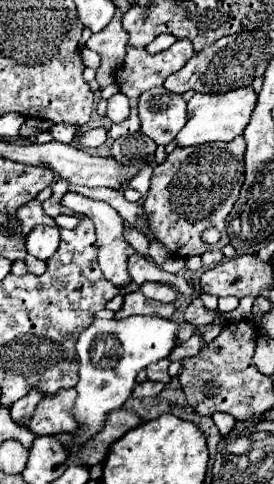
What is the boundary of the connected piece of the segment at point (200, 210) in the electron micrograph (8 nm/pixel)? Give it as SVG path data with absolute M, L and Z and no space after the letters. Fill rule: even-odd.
M236 137L230 143L176 147L166 161L154 169L152 185L142 207L148 217L150 231L174 257L202 255L228 245L226 217L232 211L244 183L244 147L244 137ZM208 227L222 233L222 239L216 245L200 241L200 233Z

